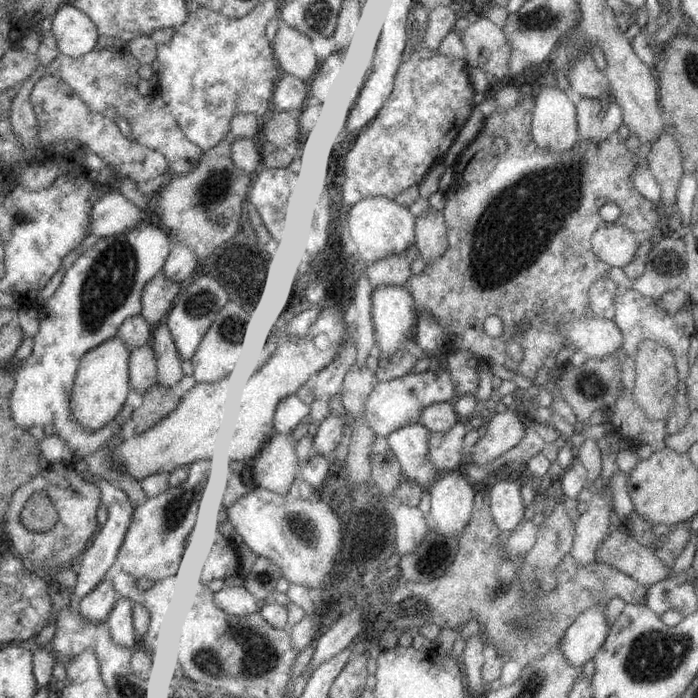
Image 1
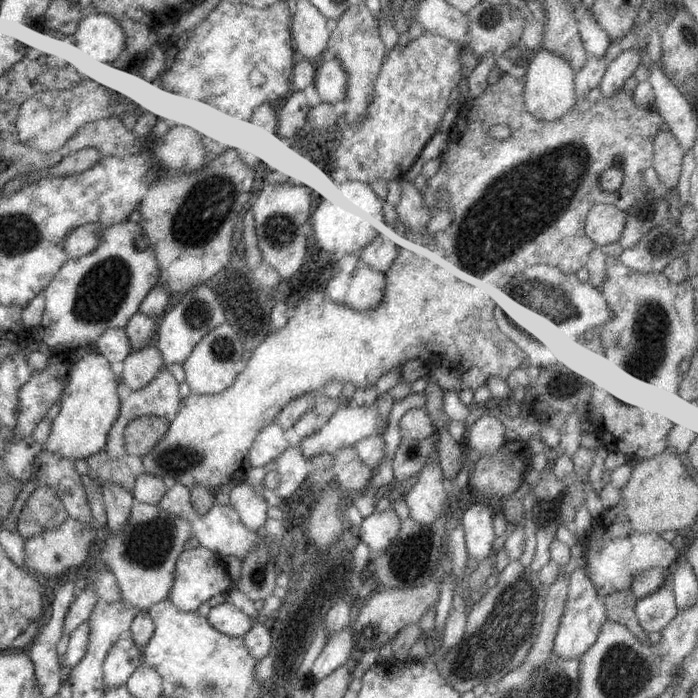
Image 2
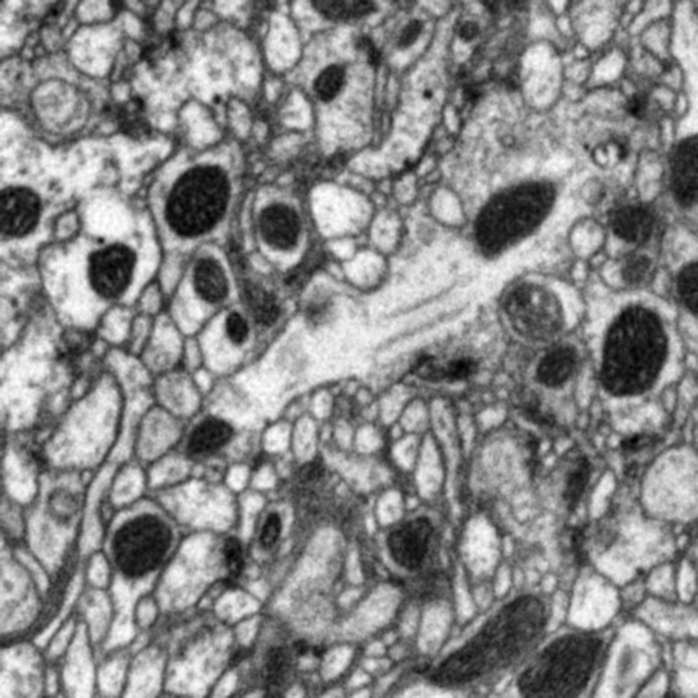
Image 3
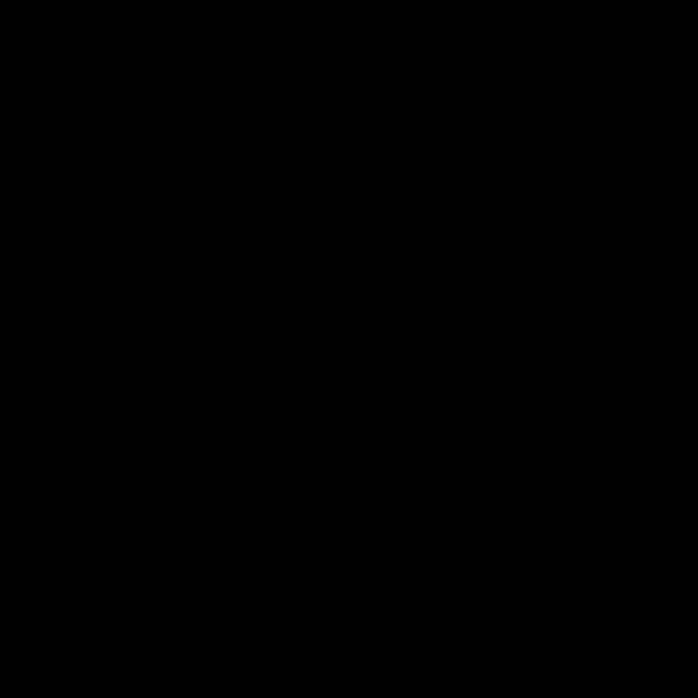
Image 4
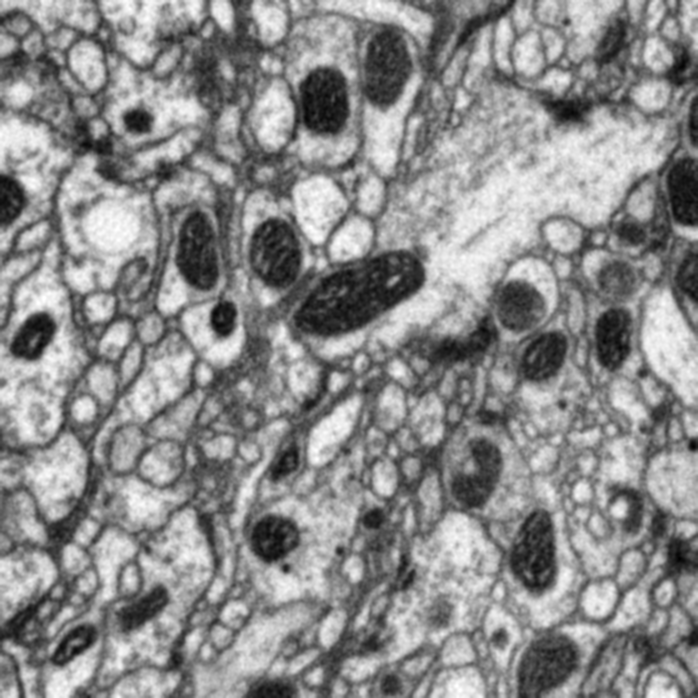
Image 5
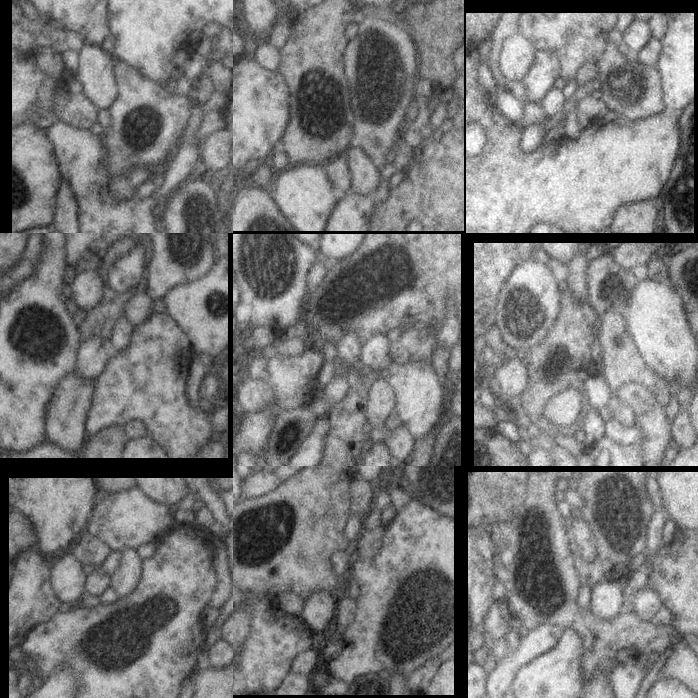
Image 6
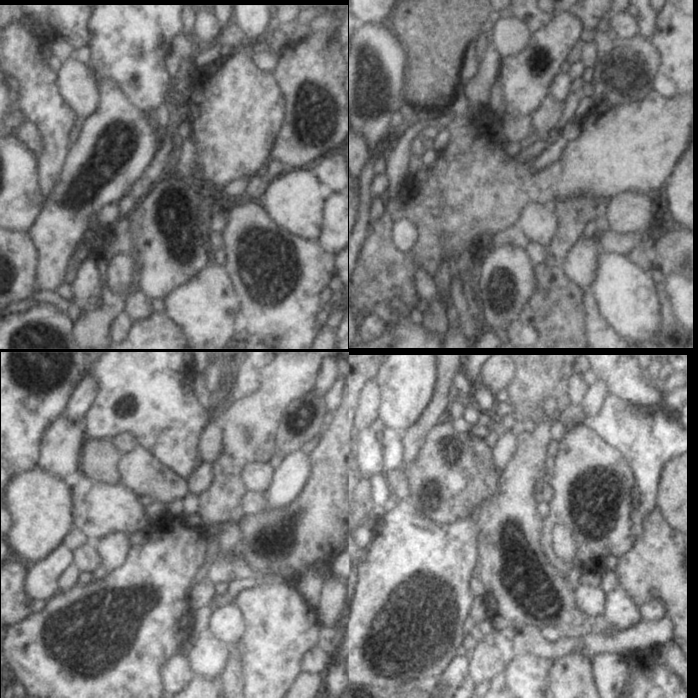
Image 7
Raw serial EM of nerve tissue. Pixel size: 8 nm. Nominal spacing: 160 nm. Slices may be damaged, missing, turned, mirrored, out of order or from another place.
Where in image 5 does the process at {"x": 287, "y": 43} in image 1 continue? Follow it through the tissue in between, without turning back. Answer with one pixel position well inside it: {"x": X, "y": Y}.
{"x": 272, "y": 21}

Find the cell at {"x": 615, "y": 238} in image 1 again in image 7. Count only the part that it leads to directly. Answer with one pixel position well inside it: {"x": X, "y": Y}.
{"x": 538, "y": 223}

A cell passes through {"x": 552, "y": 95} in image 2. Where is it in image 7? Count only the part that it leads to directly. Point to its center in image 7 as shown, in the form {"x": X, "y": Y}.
{"x": 510, "y": 36}

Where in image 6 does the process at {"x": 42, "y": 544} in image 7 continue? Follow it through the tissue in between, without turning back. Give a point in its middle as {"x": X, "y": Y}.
{"x": 59, "y": 501}

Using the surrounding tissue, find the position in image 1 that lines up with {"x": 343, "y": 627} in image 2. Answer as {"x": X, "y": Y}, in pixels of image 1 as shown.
{"x": 360, "y": 612}

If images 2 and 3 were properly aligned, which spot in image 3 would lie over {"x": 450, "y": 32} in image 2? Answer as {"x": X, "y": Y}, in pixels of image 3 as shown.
{"x": 449, "y": 42}

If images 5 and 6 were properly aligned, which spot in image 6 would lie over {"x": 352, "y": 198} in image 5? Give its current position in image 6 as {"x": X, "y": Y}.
{"x": 350, "y": 196}

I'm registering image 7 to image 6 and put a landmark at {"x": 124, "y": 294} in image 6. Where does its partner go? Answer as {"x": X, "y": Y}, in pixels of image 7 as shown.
{"x": 127, "y": 306}

